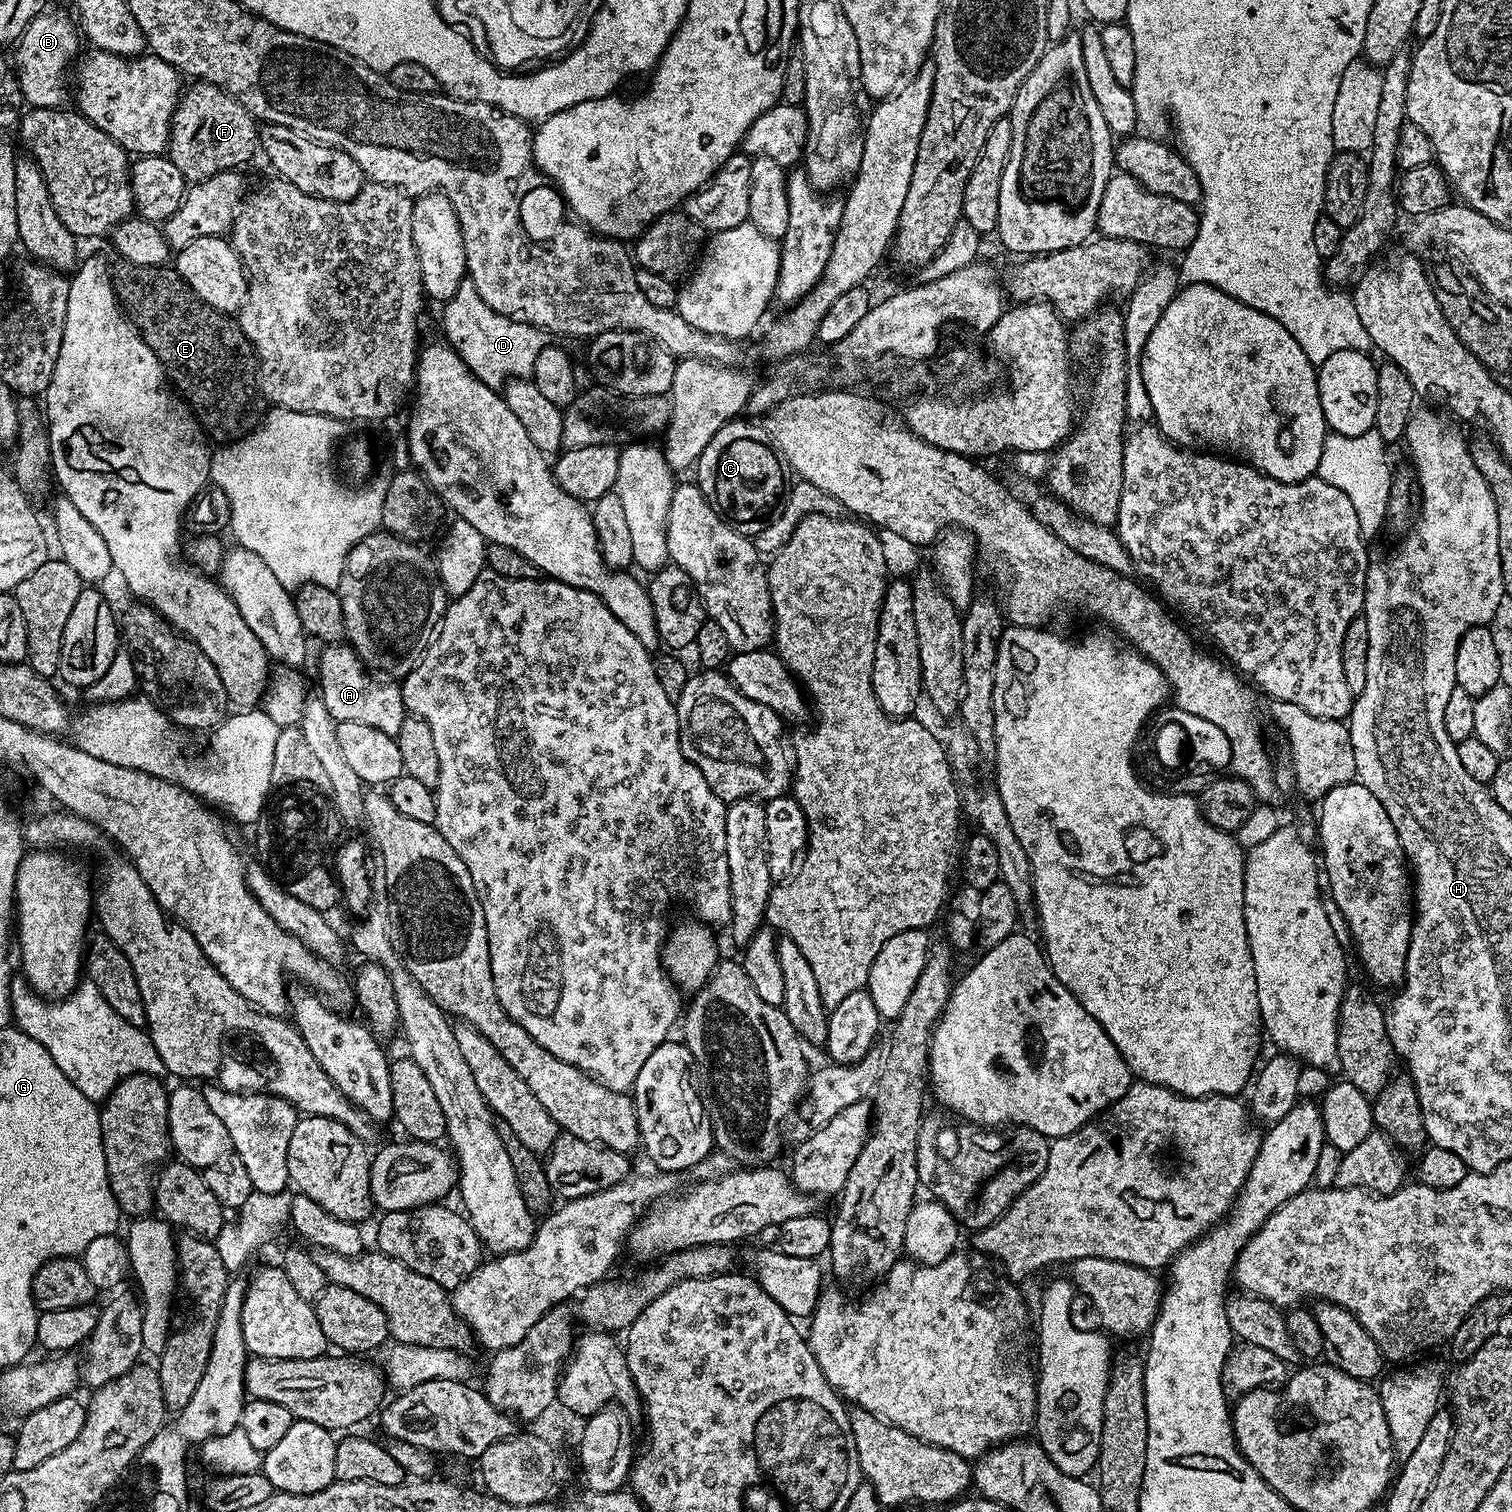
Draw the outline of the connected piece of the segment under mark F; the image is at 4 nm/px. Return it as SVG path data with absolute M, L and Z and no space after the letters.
M192 82L181 91L172 115L166 155L182 170L185 181L208 180L219 172L239 169L258 152L258 124L245 108L218 86Z

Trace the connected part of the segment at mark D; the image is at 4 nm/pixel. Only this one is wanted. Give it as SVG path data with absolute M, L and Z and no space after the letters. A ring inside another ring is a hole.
M464 277L458 291L445 301L442 312L442 330L445 343L451 345L484 385L501 389L509 379L531 377L538 354L549 347L549 333L528 323L514 322L490 309L478 294L474 282Z

